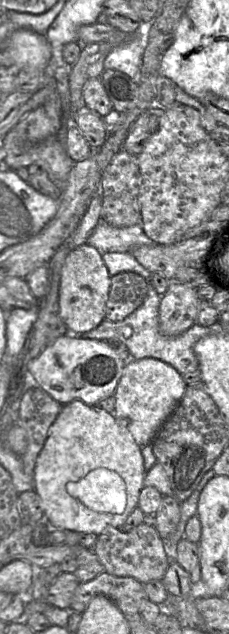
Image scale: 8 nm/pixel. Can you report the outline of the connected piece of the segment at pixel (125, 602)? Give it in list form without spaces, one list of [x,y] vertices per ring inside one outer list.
[[[103,572],[93,580],[77,586],[70,609],[82,614],[97,595],[109,598],[125,617],[140,614],[140,606],[147,598],[143,584],[136,579]]]

